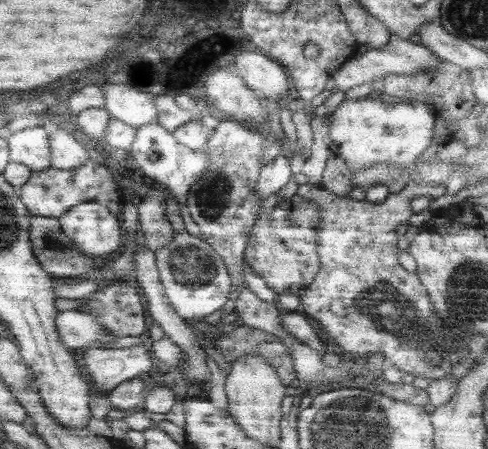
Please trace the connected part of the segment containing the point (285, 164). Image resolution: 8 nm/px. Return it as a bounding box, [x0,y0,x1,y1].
[256,153,292,199]

